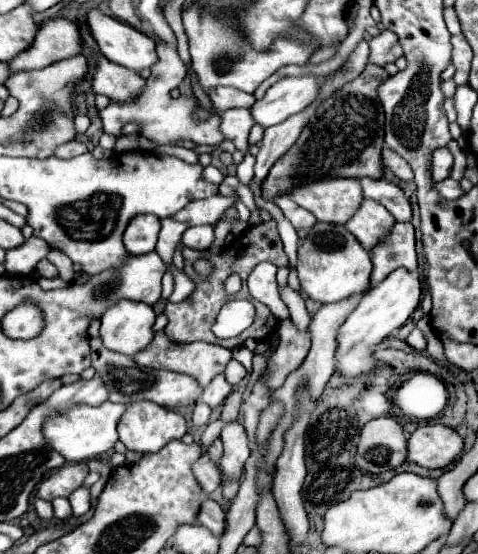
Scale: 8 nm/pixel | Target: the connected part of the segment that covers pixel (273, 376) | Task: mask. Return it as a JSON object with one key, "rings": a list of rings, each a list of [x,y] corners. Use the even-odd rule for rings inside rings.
{"rings":[[[290,318],[280,322],[278,336],[280,336],[280,344],[268,362],[268,380],[266,382],[272,390],[282,386],[286,376],[292,370],[296,370],[296,366],[300,366],[300,362],[304,362],[304,358],[308,354],[308,346],[310,346],[308,330],[300,332]]]}

